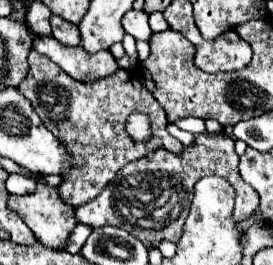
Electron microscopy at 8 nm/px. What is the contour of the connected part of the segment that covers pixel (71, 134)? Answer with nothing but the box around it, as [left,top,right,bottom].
[19,50,183,208]

